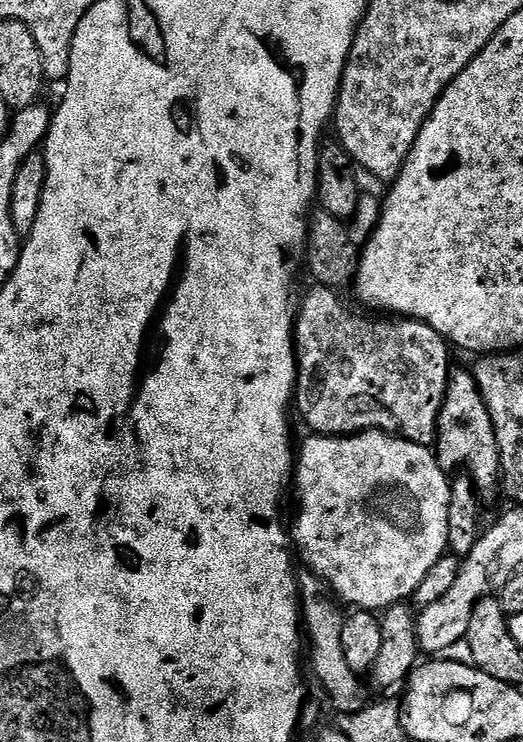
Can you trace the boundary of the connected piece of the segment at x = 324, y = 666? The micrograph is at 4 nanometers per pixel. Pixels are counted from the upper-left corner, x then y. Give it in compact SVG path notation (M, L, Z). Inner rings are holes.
M311 570L301 571L298 576L300 585L300 610L302 628L306 633L306 644L312 647L312 668L320 679L322 687L328 691L328 700L336 707L337 713L346 715L362 711L366 705L364 688L360 685L361 677L350 670L342 650L342 626L346 615L341 601L337 599L332 587L322 577ZM341 608L341 609L340 609Z

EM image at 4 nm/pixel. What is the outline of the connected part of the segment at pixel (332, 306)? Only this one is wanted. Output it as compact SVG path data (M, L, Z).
M313 283L311 285L312 289L309 290L308 293L304 296L304 301L299 301L298 311L294 316L294 347L296 350L296 386L294 389L294 408L295 411L300 411L300 416L305 420L306 423L312 427L311 431L313 433L322 435L322 436L350 436L354 432L388 432L392 436L400 436L404 440L409 440L410 442L414 442L418 446L426 446L427 448L432 448L436 443L436 423L438 422L438 414L442 408L442 402L444 401L444 394L448 389L448 374L450 371L450 365L448 365L448 351L450 351L450 345L444 337L439 336L437 332L432 329L432 327L428 324L424 324L421 320L414 320L411 318L385 318L380 314L369 314L367 311L359 310L360 312L355 312L354 309L351 308L350 305L344 304L344 300L339 291L334 288L327 288L326 286L322 286L321 284Z

